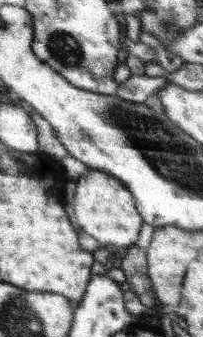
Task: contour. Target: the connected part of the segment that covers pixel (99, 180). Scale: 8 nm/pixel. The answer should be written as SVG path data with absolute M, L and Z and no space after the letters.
M89 169L80 175L76 181L76 201L74 215L80 229L85 230L102 244L114 247L132 246L138 241L139 231L145 222L139 214L135 197L128 191L123 180L103 170Z

